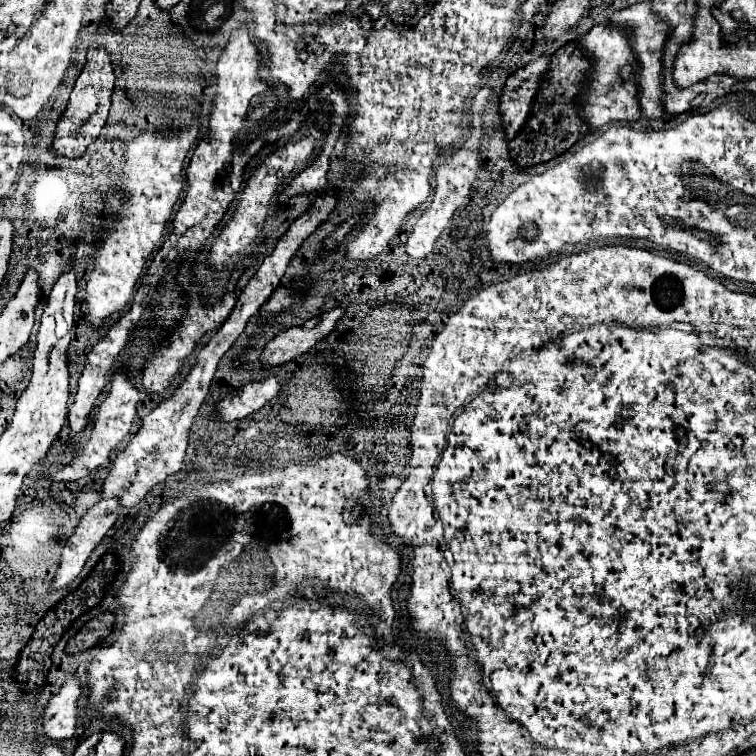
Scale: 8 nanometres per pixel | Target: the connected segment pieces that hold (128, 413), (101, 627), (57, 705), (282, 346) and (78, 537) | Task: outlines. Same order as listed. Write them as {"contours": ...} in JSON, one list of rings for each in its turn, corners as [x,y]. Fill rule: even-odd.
{"contours":[[[[123,373],[115,375],[113,377],[113,383],[111,383],[111,389],[109,389],[109,393],[105,397],[105,401],[99,405],[99,417],[95,417],[95,421],[93,421],[93,429],[91,429],[89,443],[85,443],[85,447],[79,451],[79,455],[71,461],[71,469],[61,469],[61,471],[57,471],[57,473],[53,473],[49,477],[51,479],[57,479],[57,481],[75,481],[75,479],[87,477],[93,469],[97,469],[99,465],[103,465],[109,459],[111,451],[131,431],[137,403],[139,403],[139,391],[129,383],[129,379]]],[[[107,611],[107,613],[93,617],[91,621],[87,621],[83,625],[83,629],[75,637],[69,639],[67,653],[75,655],[75,653],[81,653],[81,651],[93,649],[95,645],[99,645],[105,637],[109,637],[113,633],[113,627],[115,627],[115,613]]],[[[71,677],[63,683],[61,691],[53,695],[43,713],[43,731],[53,741],[65,741],[75,735],[77,725],[77,703],[83,695],[83,687],[79,685],[79,677]]],[[[335,307],[319,317],[307,319],[299,327],[291,327],[283,333],[279,333],[273,341],[269,341],[261,353],[263,365],[281,365],[287,361],[293,361],[295,357],[307,353],[317,343],[321,343],[325,337],[333,333],[333,329],[339,325],[339,321],[345,315],[345,307]]],[[[115,497],[103,499],[83,515],[75,533],[69,537],[67,545],[63,547],[61,567],[55,573],[53,587],[57,587],[57,589],[65,587],[79,575],[79,571],[83,569],[85,561],[89,559],[91,551],[105,537],[105,533],[117,523],[119,507],[121,505],[119,505],[119,501],[115,501]]]]}

